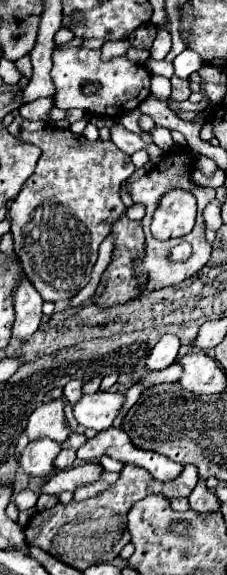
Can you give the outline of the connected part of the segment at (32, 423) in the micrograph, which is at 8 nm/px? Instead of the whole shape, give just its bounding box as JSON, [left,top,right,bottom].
[26,399,72,443]

